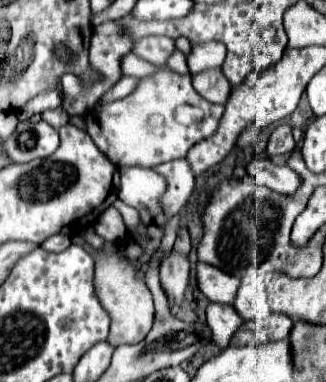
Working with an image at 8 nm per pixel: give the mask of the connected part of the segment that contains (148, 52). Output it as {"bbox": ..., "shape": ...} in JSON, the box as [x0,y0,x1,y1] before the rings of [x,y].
{"bbox":[134,37,176,65],"shape":[[[142,37],[134,53],[154,65],[166,65],[170,55],[176,51],[176,41],[170,37]]]}

